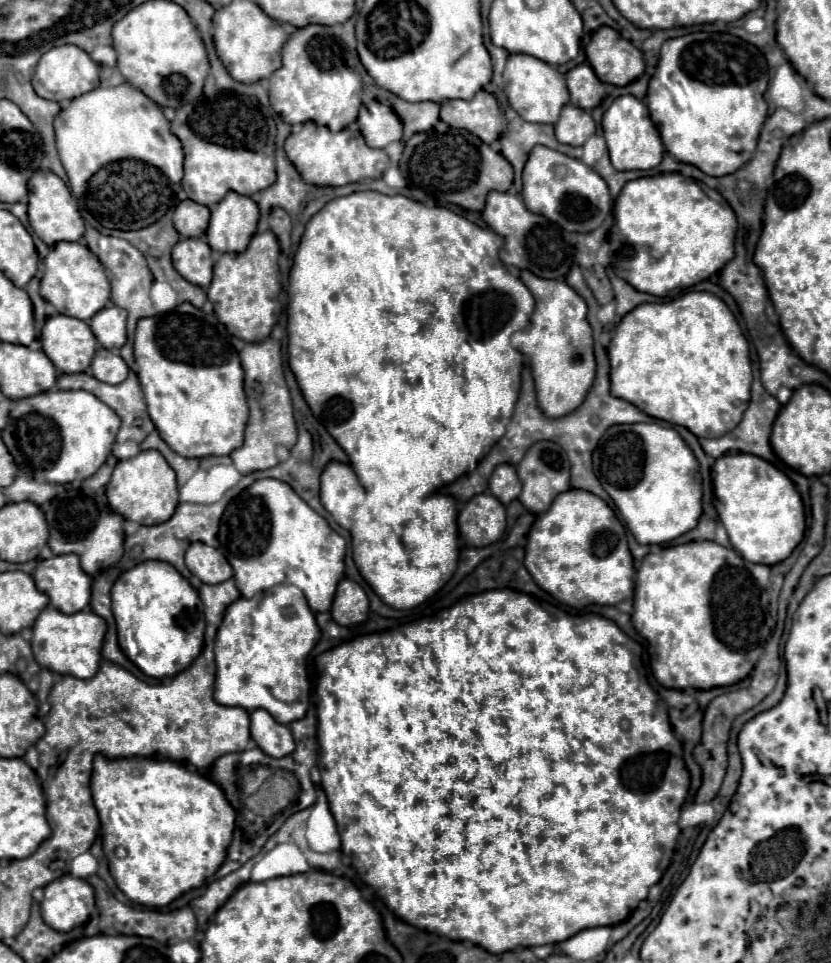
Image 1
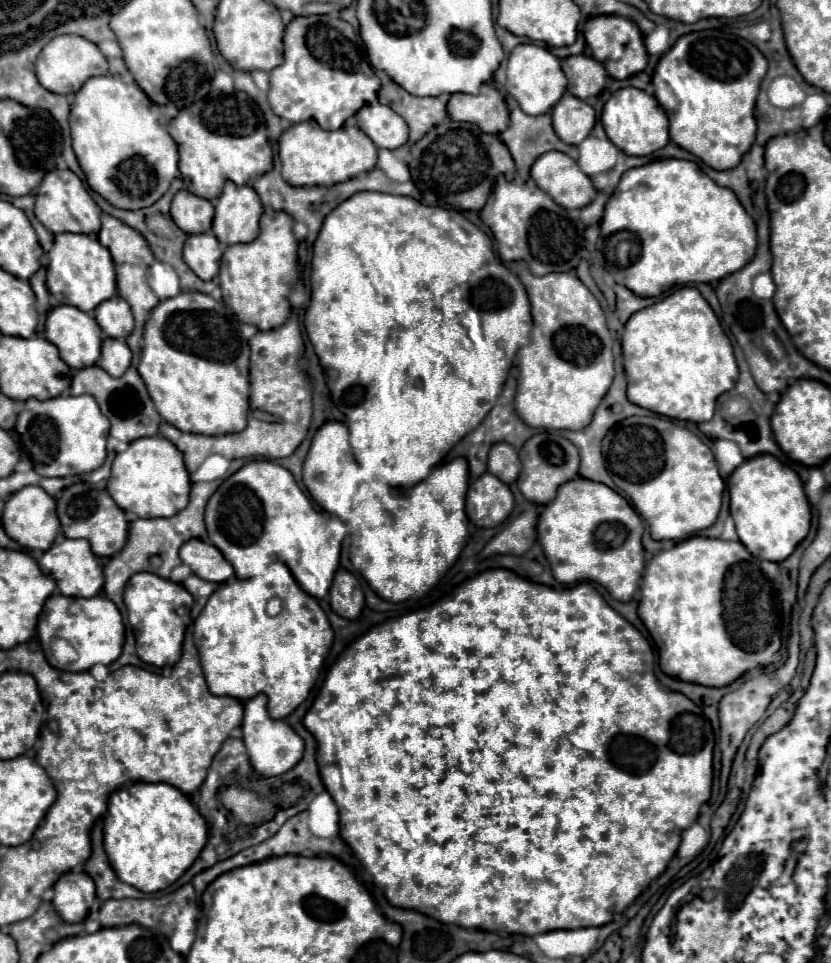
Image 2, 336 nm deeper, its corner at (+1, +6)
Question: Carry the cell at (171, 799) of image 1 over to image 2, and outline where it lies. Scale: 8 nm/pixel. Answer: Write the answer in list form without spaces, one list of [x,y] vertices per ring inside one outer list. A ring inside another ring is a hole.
[[[137,781],[109,797],[103,837],[117,877],[143,893],[155,893],[175,883],[193,865],[207,843],[207,825],[191,799],[177,787]]]

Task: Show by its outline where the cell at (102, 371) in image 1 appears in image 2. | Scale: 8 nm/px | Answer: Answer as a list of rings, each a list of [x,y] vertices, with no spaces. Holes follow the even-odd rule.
[[[107,337],[103,341],[101,359],[97,361],[97,365],[101,369],[105,369],[111,377],[121,377],[127,371],[127,367],[131,365],[131,349],[127,347],[125,341]]]

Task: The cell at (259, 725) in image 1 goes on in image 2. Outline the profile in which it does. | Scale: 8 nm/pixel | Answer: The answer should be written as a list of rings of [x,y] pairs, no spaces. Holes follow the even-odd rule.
[[[261,693],[245,703],[245,713],[247,717],[243,717],[241,731],[243,731],[243,743],[247,747],[247,755],[253,769],[265,777],[275,777],[293,769],[303,757],[303,739],[285,721],[269,717],[267,697]]]

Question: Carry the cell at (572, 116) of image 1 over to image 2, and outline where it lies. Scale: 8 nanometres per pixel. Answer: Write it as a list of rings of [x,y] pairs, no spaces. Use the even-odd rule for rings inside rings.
[[[565,93],[561,101],[557,101],[551,117],[557,137],[569,145],[579,145],[595,125],[595,109],[571,93]]]

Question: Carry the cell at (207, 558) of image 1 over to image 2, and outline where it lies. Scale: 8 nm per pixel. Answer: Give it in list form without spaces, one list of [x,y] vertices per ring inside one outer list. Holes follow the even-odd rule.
[[[189,539],[179,549],[179,557],[185,565],[191,567],[191,571],[197,577],[201,577],[205,581],[223,583],[229,577],[233,577],[233,567],[223,557],[223,553],[215,545],[205,543],[201,539]]]

